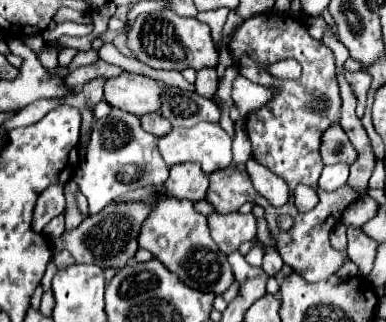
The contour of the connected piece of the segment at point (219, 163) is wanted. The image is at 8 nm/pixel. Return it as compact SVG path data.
M199 122L193 128L171 130L169 134L157 140L157 148L169 166L183 164L183 162L197 162L201 164L205 174L223 170L231 164L231 136L219 124L211 124L211 122Z

